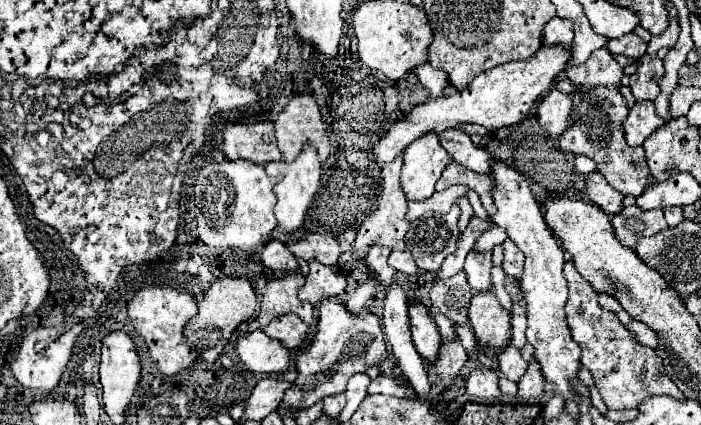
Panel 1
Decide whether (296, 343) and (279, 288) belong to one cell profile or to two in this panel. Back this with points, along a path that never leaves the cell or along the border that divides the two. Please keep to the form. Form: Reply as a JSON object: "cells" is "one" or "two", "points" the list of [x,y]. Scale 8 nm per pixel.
{"cells":"two","points":[[262,327],[269,325],[270,321],[284,316],[286,313],[295,313],[309,326]]}

